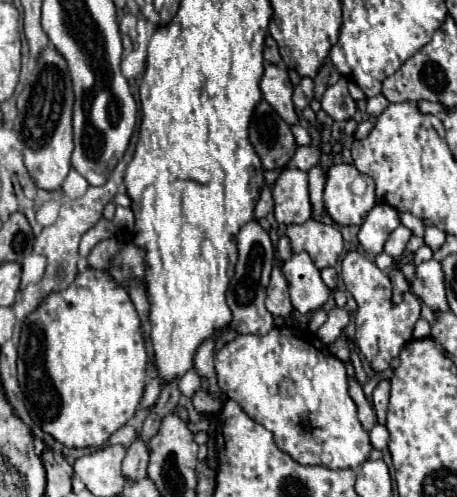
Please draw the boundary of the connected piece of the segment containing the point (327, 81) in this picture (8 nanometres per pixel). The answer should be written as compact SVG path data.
M326 60L326 64L320 68L318 76L314 78L314 96L316 100L322 100L322 94L328 86L336 84L340 80L340 72L336 72L336 68L332 66L330 60Z

